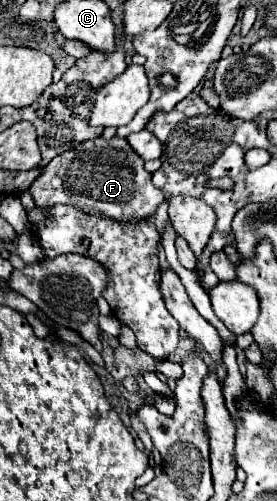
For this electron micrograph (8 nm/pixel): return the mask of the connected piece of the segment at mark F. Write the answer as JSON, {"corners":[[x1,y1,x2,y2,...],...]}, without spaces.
{"corners":[[118,136,112,140,86,140,78,144,78,148,56,156,48,166,40,168,40,176,30,186,30,194,42,212,50,212,54,204,68,204,86,214,126,222,152,218,166,200,166,194,152,186,152,176,144,170,144,160]]}

